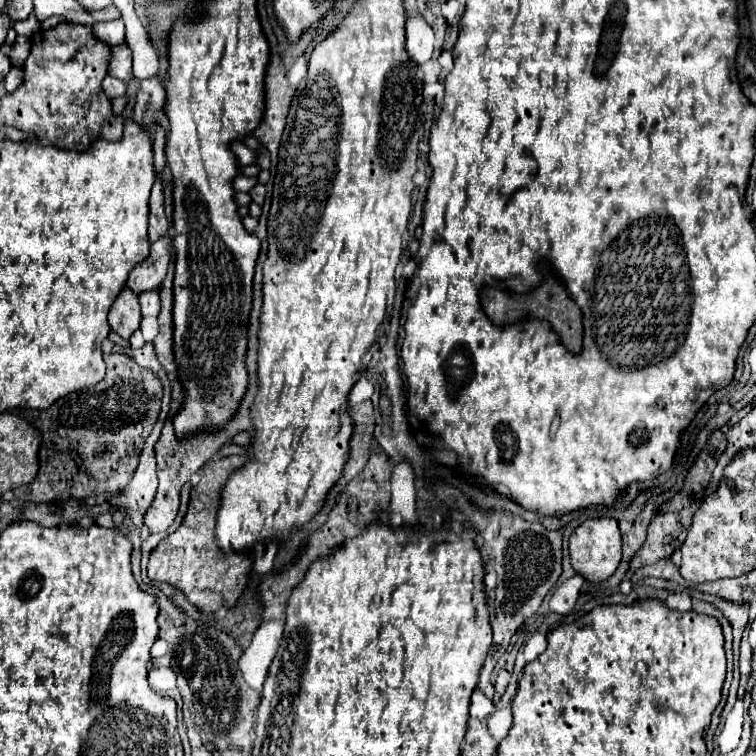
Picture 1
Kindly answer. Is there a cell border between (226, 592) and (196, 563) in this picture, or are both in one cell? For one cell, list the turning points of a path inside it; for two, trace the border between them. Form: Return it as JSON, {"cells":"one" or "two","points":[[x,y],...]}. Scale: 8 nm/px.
{"cells":"one","points":[[210,563]]}

